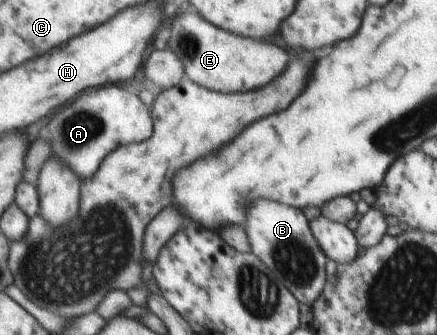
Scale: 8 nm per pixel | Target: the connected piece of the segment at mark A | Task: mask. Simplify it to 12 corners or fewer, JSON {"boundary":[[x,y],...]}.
{"boundary":[[124,84],[52,117],[52,157],[90,179],[112,149],[150,140],[152,108]]}

